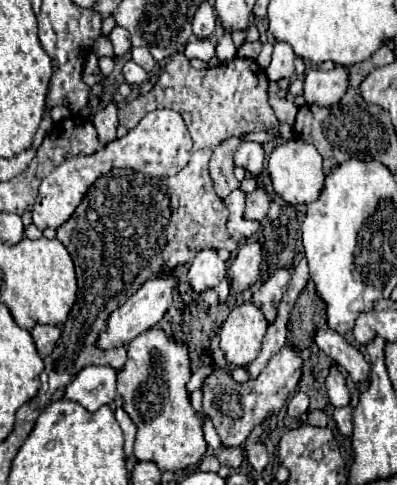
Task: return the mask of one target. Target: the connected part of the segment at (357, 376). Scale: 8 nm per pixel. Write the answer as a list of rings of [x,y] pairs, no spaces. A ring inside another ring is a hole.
[[[318,330],[314,336],[314,342],[318,344],[320,350],[324,350],[338,366],[346,368],[346,372],[350,374],[350,378],[354,382],[362,382],[370,376],[370,366],[364,360],[362,352],[348,344],[344,340],[344,336],[340,336],[336,330]]]

